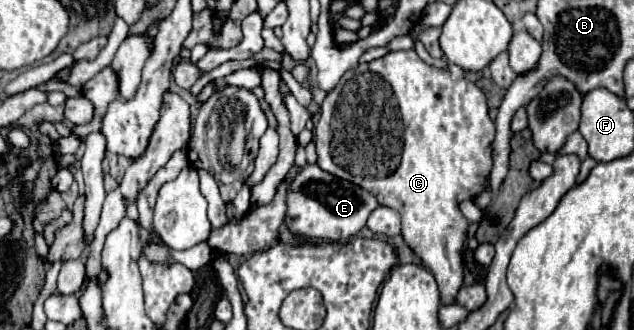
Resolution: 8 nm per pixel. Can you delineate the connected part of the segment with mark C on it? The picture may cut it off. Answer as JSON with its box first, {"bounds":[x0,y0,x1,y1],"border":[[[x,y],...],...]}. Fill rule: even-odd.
{"bounds":[314,49,494,303],"border":[[[408,49],[408,51],[390,51],[386,53],[384,57],[376,59],[376,61],[370,61],[362,67],[356,67],[352,71],[348,71],[340,83],[326,95],[324,103],[322,103],[322,109],[320,109],[320,121],[314,129],[314,143],[316,143],[316,151],[318,151],[318,167],[322,167],[322,171],[338,177],[338,179],[346,179],[354,185],[360,185],[364,189],[368,189],[370,193],[378,195],[380,197],[380,203],[398,211],[401,219],[401,235],[404,237],[404,241],[420,255],[420,259],[424,261],[424,265],[434,273],[436,277],[436,283],[438,283],[438,289],[440,289],[440,295],[442,295],[442,301],[444,303],[452,303],[458,289],[462,287],[462,245],[464,245],[464,239],[466,239],[466,229],[468,229],[468,219],[460,213],[458,209],[458,203],[462,199],[472,199],[476,193],[484,191],[484,187],[488,185],[486,183],[486,177],[490,173],[490,143],[494,139],[494,121],[488,117],[488,107],[486,107],[486,97],[484,93],[468,79],[460,79],[460,81],[454,81],[450,77],[450,71],[448,69],[436,69],[436,67],[430,67],[426,65],[416,49]]]}

